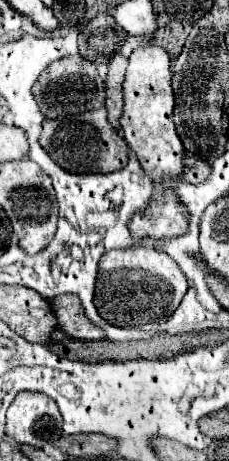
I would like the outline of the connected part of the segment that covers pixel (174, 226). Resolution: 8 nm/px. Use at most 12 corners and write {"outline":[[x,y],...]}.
{"outline":[[173,194],[131,220],[137,236],[169,238],[187,230],[187,214]]}

